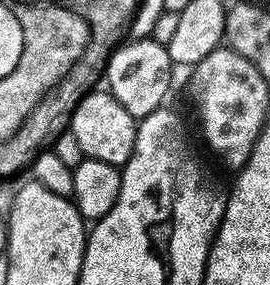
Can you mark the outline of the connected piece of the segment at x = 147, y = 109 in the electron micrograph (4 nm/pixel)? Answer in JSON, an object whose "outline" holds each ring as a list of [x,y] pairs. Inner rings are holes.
{"outline":[[[150,37],[131,39],[116,46],[105,68],[106,90],[128,111],[135,120],[144,119],[164,106],[167,90],[171,87],[173,64],[166,46]]]}

